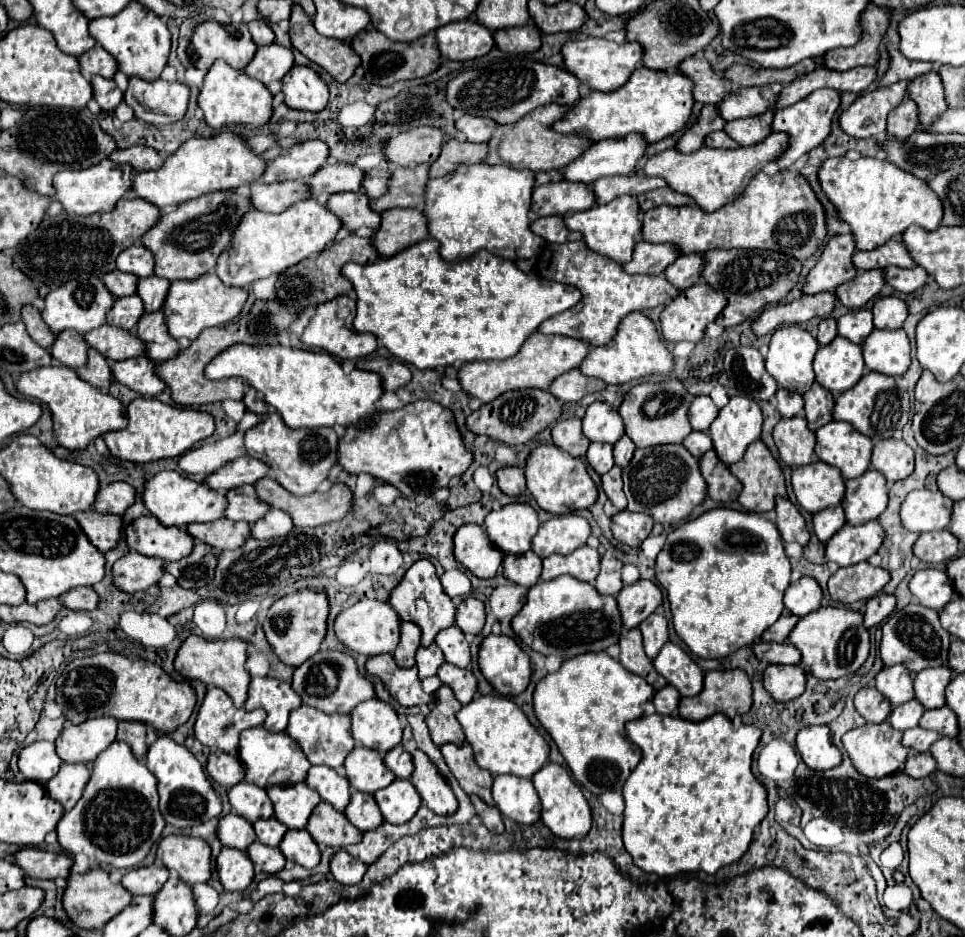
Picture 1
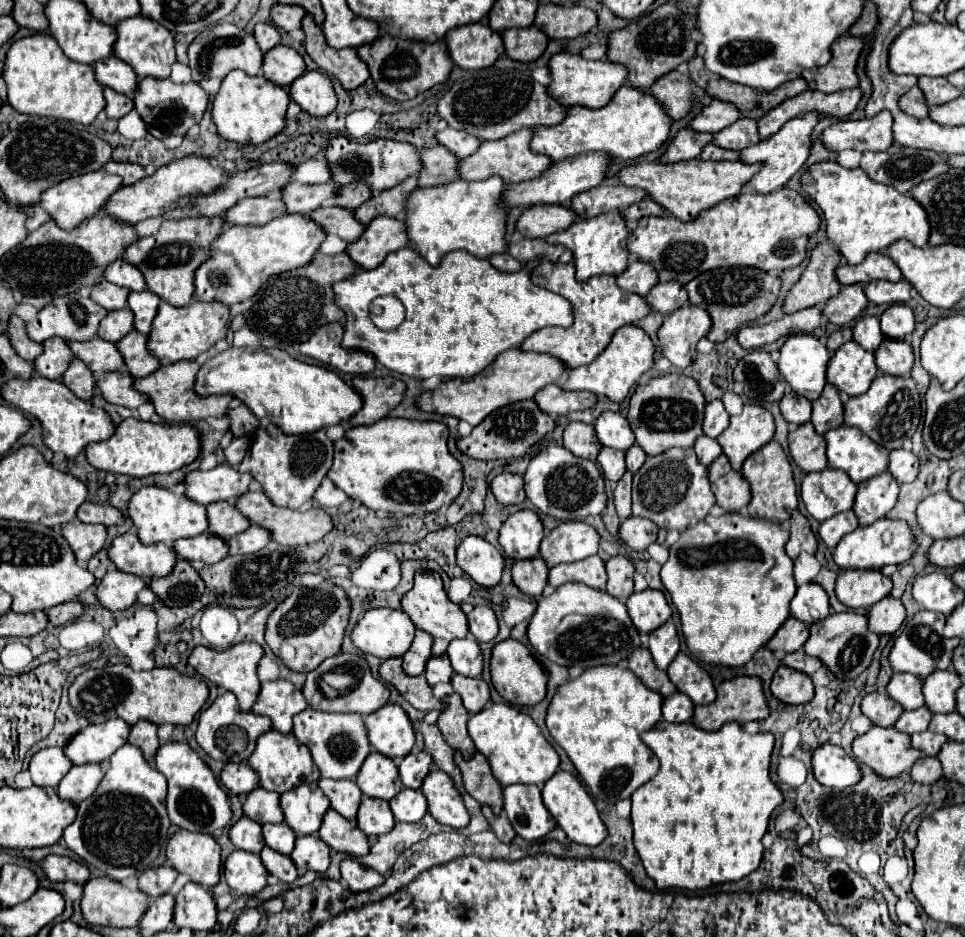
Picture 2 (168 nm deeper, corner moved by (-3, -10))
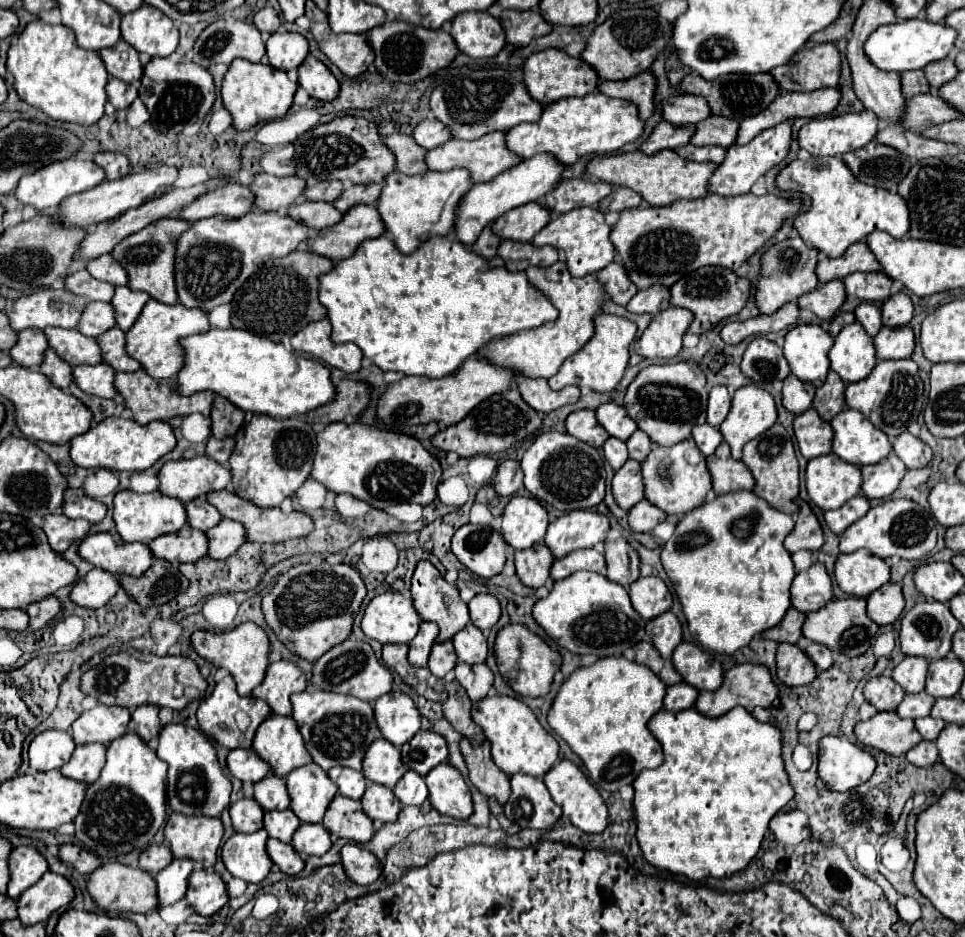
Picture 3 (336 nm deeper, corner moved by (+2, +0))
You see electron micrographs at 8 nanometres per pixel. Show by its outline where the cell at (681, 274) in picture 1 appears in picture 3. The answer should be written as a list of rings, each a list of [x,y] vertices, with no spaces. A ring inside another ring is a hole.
[[[653,284],[647,290],[639,290],[631,298],[631,302],[627,304],[627,310],[635,312],[635,314],[643,314],[643,312],[657,314],[657,312],[661,312],[661,310],[665,310],[669,306],[671,306],[669,288],[661,286],[661,284]]]

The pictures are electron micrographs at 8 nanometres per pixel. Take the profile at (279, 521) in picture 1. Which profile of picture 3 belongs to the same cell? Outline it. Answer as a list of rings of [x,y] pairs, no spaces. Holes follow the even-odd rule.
[[[223,518],[219,526],[205,532],[209,538],[209,556],[211,558],[227,558],[233,554],[241,544],[247,542],[245,526],[241,522]]]

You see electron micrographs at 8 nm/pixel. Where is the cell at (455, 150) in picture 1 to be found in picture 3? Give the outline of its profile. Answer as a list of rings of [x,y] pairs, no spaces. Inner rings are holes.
[[[391,134],[385,138],[385,144],[393,150],[397,158],[397,170],[403,174],[427,174],[429,168],[425,164],[427,150],[421,148],[411,136],[403,134]]]

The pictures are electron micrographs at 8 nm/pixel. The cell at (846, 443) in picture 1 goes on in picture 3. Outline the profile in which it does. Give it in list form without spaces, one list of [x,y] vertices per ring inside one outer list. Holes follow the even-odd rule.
[[[841,410],[833,420],[833,454],[841,460],[863,466],[873,464],[891,454],[891,442],[861,412]]]

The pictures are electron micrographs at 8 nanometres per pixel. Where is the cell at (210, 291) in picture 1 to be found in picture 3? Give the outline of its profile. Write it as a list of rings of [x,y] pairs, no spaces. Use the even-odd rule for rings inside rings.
[[[149,300],[137,318],[137,322],[127,332],[127,352],[131,358],[139,360],[141,366],[153,378],[171,378],[175,376],[185,362],[185,348],[181,346],[181,338],[193,334],[205,334],[211,330],[209,314],[201,308],[187,308],[183,304],[163,304],[157,300]]]

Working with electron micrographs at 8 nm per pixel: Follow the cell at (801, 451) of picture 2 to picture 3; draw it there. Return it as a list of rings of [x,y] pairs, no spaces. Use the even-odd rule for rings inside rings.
[[[813,408],[795,416],[793,432],[797,438],[799,450],[807,460],[823,456],[823,454],[831,454],[833,430],[831,430],[829,422],[821,420]]]

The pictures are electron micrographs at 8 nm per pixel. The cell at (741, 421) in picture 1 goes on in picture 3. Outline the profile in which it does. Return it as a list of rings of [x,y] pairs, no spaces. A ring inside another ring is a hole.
[[[743,386],[735,392],[731,410],[721,424],[723,440],[731,446],[731,456],[741,458],[747,442],[769,430],[777,420],[773,396],[757,386]]]

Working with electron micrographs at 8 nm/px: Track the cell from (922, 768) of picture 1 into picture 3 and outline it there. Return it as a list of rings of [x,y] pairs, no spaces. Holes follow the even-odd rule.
[[[919,742],[915,748],[911,748],[907,754],[907,760],[913,764],[913,766],[919,766],[919,768],[927,768],[927,766],[933,766],[939,758],[937,754],[937,746],[935,742]]]

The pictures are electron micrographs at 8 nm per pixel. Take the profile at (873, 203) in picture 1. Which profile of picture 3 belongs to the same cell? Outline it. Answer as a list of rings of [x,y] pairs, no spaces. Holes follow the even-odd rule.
[[[811,156],[807,160],[797,158],[779,172],[777,186],[783,190],[805,192],[811,198],[811,210],[799,214],[793,220],[793,226],[807,244],[813,244],[829,258],[841,256],[851,244],[865,240],[867,234],[875,230],[885,230],[893,238],[905,238],[909,234],[909,210],[901,196],[891,194],[885,188],[859,182],[849,166],[837,156]]]

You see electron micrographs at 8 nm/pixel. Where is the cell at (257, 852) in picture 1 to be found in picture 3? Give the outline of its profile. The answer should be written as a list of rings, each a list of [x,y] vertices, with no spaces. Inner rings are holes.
[[[269,838],[269,840],[267,840],[267,854],[269,854],[271,860],[281,868],[281,872],[287,874],[287,876],[299,874],[301,868],[305,866],[305,862],[303,862],[301,856],[293,850],[291,844],[277,842],[275,838]]]

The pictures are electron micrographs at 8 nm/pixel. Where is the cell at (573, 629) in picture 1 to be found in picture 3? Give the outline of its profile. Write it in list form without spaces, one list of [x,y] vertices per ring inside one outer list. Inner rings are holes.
[[[575,572],[563,580],[557,580],[553,584],[553,590],[549,592],[549,596],[535,602],[533,618],[545,630],[545,634],[549,638],[553,638],[561,648],[565,648],[573,654],[595,654],[599,658],[621,656],[621,652],[625,648],[633,646],[633,634],[635,634],[635,642],[641,642],[645,638],[645,622],[633,610],[627,590],[595,572]]]

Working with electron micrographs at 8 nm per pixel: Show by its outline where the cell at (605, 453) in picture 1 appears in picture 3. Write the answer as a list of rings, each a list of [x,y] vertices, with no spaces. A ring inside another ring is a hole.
[[[607,438],[605,444],[603,444],[603,452],[605,452],[605,458],[607,458],[607,462],[611,464],[613,470],[619,470],[629,458],[625,442],[617,440],[617,438]]]

